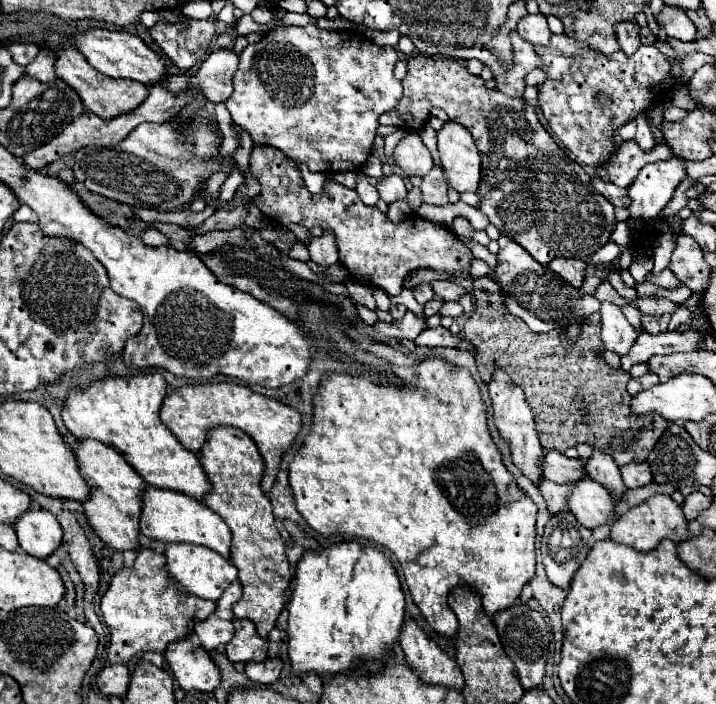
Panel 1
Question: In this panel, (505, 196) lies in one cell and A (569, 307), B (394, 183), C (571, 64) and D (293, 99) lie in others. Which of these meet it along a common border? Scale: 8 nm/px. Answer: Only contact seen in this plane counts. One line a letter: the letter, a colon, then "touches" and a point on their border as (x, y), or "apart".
A: touches (524, 249)
B: apart
C: touches (572, 156)
D: touches (395, 105)

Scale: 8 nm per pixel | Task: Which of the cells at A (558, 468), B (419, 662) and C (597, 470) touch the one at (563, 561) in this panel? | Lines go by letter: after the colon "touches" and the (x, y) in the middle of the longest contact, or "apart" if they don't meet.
A: apart
B: apart
C: apart

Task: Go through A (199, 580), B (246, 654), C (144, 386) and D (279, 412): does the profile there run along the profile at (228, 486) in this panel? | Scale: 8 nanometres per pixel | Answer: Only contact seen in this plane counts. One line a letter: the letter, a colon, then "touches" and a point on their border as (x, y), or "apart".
A: touches (234, 567)
B: touches (252, 623)
C: touches (205, 474)
D: touches (254, 443)

